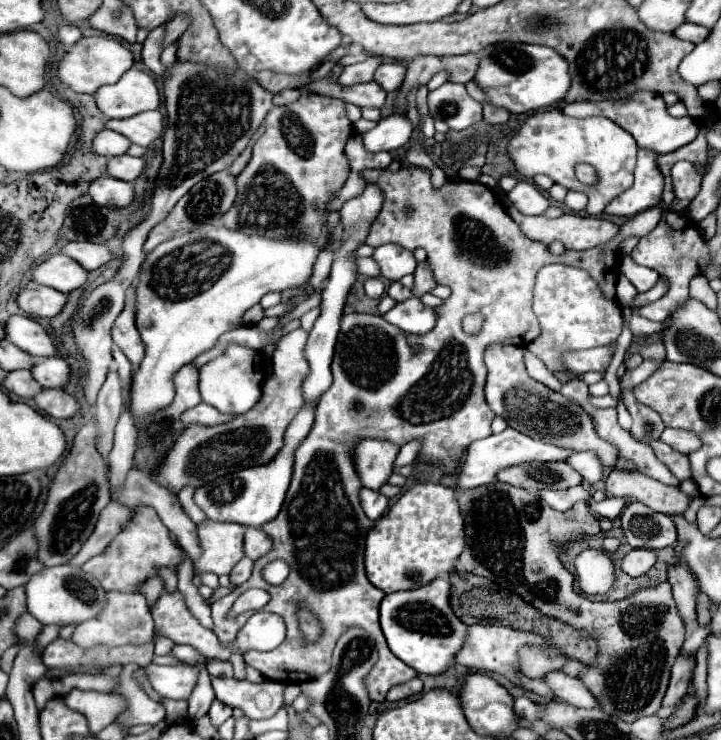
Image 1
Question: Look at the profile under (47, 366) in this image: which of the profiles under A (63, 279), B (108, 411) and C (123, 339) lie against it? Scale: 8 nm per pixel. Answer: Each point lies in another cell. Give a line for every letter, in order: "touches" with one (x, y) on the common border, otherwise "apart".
A: apart
B: apart
C: apart

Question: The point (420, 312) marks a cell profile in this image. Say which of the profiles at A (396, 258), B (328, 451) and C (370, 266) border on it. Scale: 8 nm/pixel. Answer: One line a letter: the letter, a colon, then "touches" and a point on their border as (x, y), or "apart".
A: apart
B: touches (429, 330)
C: apart

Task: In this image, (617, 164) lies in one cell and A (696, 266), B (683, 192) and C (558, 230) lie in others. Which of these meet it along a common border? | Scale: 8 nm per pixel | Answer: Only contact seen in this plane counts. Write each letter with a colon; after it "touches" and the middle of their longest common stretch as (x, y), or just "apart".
A: apart
B: apart
C: touches (592, 215)

